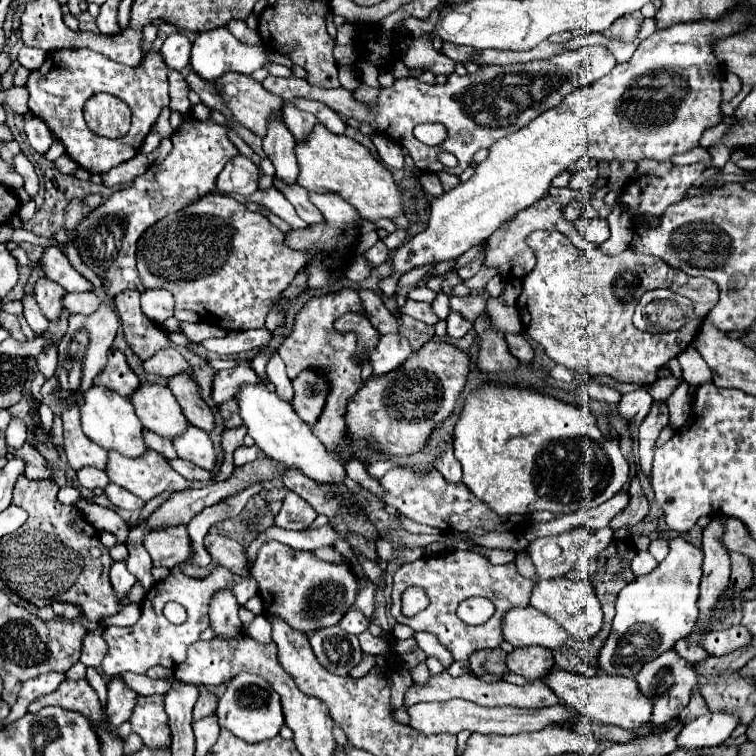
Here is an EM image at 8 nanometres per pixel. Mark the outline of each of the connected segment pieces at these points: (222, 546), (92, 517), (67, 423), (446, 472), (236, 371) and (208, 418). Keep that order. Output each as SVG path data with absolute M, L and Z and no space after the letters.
M208 533L204 539L204 545L212 555L214 563L224 565L238 575L246 573L246 553L238 541L218 533Z
M80 499L76 503L78 511L96 527L96 529L106 529L110 531L120 545L128 545L128 523L112 509L108 507L102 507L102 505L96 505L96 503L88 503L84 499Z
M78 405L70 407L70 411L62 413L62 423L64 423L64 447L68 449L68 463L72 465L74 471L94 465L98 469L106 467L106 455L108 451L102 449L100 445L94 445L80 427L80 417L78 417Z
M448 443L444 453L436 459L436 467L444 475L444 479L450 481L450 485L462 485L462 469L452 453L452 443Z
M248 359L240 361L238 367L234 367L234 369L216 371L216 375L212 379L212 399L214 399L214 403L220 405L220 403L232 399L234 393L238 393L238 387L242 383L258 383L258 377L252 371L252 365L250 365Z
M178 373L166 381L166 387L174 393L178 405L182 407L184 417L190 425L196 425L204 431L210 431L214 427L212 411L210 407L200 399L196 383L190 379L188 373Z

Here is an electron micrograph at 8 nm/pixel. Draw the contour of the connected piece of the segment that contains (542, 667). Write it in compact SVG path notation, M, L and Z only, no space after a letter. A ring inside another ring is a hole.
M520 647L508 653L506 665L512 673L526 677L528 681L540 679L548 673L548 669L554 665L554 657L550 649L542 647Z

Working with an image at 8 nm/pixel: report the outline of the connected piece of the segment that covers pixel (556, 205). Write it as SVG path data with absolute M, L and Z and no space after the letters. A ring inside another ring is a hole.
M550 187L546 197L542 197L540 201L536 201L534 207L524 209L522 213L514 215L510 221L506 221L506 225L502 225L500 229L494 231L494 235L486 241L486 249L484 249L484 267L488 269L496 269L500 277L510 279L522 279L530 273L530 269L534 269L534 253L530 251L530 247L526 245L526 237L536 231L536 229L550 229L550 231L562 231L564 235L572 235L572 237L580 237L580 233L574 229L574 225L570 221L566 221L564 217L564 207L576 197L576 191L564 187L564 189L556 189Z

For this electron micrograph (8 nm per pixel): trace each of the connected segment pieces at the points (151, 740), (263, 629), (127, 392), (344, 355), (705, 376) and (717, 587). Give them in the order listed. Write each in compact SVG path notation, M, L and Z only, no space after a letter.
M164 695L138 697L134 713L130 717L132 731L140 735L148 747L166 747L170 743L168 717L164 713Z
M262 613L256 615L254 621L244 627L244 631L246 631L250 637L254 637L256 641L260 641L260 643L270 643L270 641L272 641L272 637L270 637L270 633L272 633L270 621L266 621L266 619L262 617Z
M110 349L106 369L102 369L102 373L98 373L98 377L94 379L94 385L102 385L102 387L116 391L122 397L130 397L138 389L140 379L130 369L124 353L118 349Z
M342 289L340 293L330 293L330 295L320 295L312 297L296 315L294 329L290 331L290 337L284 339L282 347L278 349L278 355L286 363L288 377L294 379L298 373L310 369L324 377L328 383L328 397L324 411L320 413L316 425L312 427L312 433L326 445L326 449L334 449L340 457L348 457L350 445L344 435L344 413L346 413L346 401L362 387L362 377L360 377L360 367L354 363L354 351L356 351L356 333L336 333L334 331L334 321L344 315L344 313L362 313L362 301L356 291L352 289Z
M684 349L678 355L678 361L680 361L680 367L682 367L682 377L690 385L698 387L702 383L710 383L712 381L710 367L706 365L706 361L702 361L702 357L694 349Z
M728 515L714 517L702 535L702 549L704 549L704 575L700 583L700 617L698 621L706 619L714 603L718 601L720 593L730 583L730 555L726 545L722 545L722 533L726 529Z

